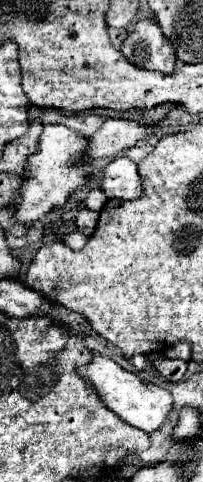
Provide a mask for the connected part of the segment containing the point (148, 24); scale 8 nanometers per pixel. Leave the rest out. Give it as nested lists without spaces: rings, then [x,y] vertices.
[[[153,18],[139,20],[133,26],[133,32],[127,34],[123,46],[123,56],[139,68],[159,70],[169,74],[175,68],[175,48],[165,40],[161,28]]]

